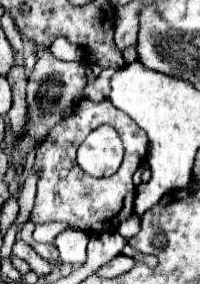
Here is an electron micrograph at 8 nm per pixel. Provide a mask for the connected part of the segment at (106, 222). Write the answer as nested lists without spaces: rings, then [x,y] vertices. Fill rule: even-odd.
[[[79,99],[73,107],[73,115],[59,125],[51,129],[47,139],[41,143],[37,151],[35,165],[39,167],[39,183],[37,183],[37,197],[35,207],[31,213],[31,219],[35,223],[47,223],[47,221],[63,221],[77,229],[87,231],[105,231],[105,229],[117,229],[121,221],[125,221],[133,213],[133,199],[135,199],[135,185],[131,181],[135,169],[141,165],[141,161],[147,157],[147,135],[131,123],[127,115],[123,115],[119,109],[111,105],[109,99],[103,99],[99,103],[93,103],[91,99]],[[99,123],[109,123],[119,133],[125,157],[119,167],[119,171],[111,177],[91,177],[87,175],[75,161],[75,151],[79,147],[79,137],[87,137],[89,129],[97,129]],[[129,197],[129,207],[125,205],[125,199]]]

